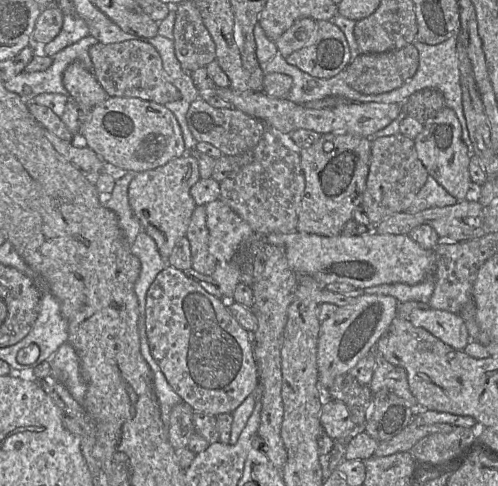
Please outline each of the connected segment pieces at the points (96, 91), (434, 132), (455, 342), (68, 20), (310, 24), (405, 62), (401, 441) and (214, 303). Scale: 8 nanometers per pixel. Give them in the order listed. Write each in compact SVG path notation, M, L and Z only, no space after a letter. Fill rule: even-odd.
M79 61L71 63L66 68L63 74L63 85L71 99L89 109L109 98L95 75Z
M445 107L435 117L423 124L423 130L414 139L418 158L429 175L433 176L458 201L472 199L472 193L475 189L469 173L471 153L462 141L461 135L461 125L455 113Z
M429 307L417 308L409 315L409 321L457 350L464 351L471 341L465 322L459 314Z
M65 15L63 27L58 36L46 45L31 44L35 56L53 57L65 48L75 44L79 40L89 36L89 28L86 22L75 15Z
M310 18L296 21L276 41L278 53L285 58L292 53L314 43L317 22Z
M413 43L385 53L360 54L346 67L346 83L355 91L376 95L402 87L416 73L419 66L419 52Z
M413 421L399 434L390 440L378 442L374 456L389 456L398 452L409 452L422 438L433 433L449 433L455 427L448 423L427 425L413 424Z
M165 267L151 284L146 296L146 335L152 357L172 389L193 411L208 415L233 413L259 384L252 334L227 309L227 302L209 294L182 270Z

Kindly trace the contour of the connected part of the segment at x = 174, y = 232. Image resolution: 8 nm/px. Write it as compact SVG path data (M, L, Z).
M190 154L169 161L164 166L138 173L128 188L129 204L142 230L156 243L163 259L167 260L176 243L186 235L196 203L190 189L200 180L198 161Z

